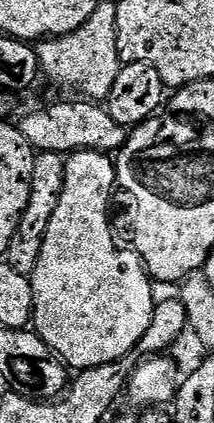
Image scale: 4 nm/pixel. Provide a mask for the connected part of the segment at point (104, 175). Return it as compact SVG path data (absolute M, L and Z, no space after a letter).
M76 151L66 157L66 168L64 170L64 188L60 190L60 200L57 202L57 208L53 211L53 216L49 220L48 229L45 230L43 245L41 246L40 257L37 260L37 266L31 273L29 279L33 286L33 302L35 303L35 314L33 317L33 328L39 337L60 355L64 363L75 370L84 368L96 368L112 364L123 357L132 355L138 349L141 338L145 330L149 330L149 322L153 322L153 314L157 303L157 295L151 289L153 285L152 277L149 275L143 260L139 253L134 250L128 250L120 246L113 237L107 236L107 227L110 222L103 220L103 208L107 208L113 203L111 197L111 188L115 188L117 180L111 176L112 170L117 168L116 161L108 153L100 151Z

